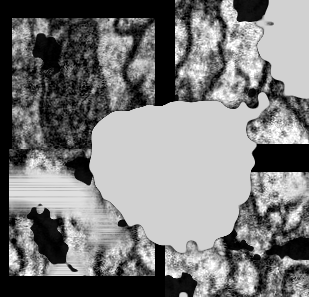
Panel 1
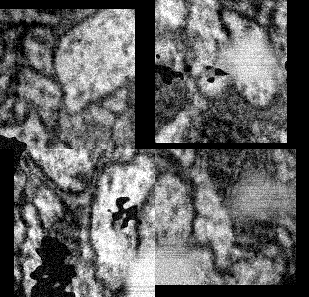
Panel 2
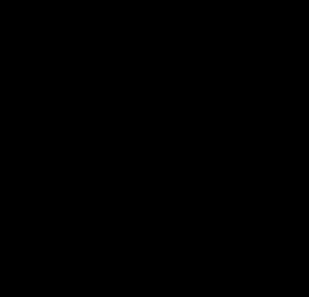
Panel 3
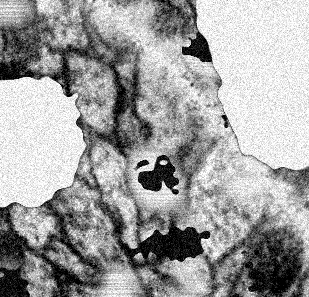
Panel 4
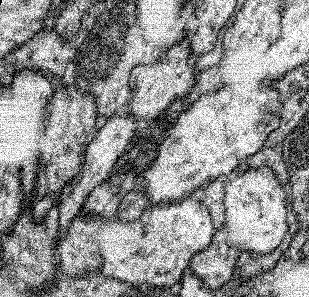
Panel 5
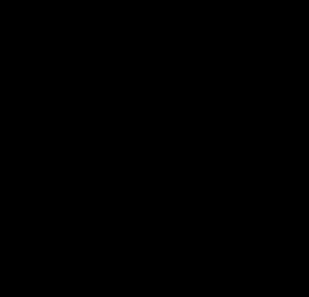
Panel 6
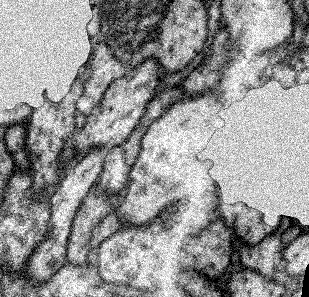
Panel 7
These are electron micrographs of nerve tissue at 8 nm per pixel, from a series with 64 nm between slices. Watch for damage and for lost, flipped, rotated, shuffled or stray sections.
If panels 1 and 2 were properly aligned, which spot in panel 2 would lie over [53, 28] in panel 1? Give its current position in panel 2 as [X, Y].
[273, 247]

